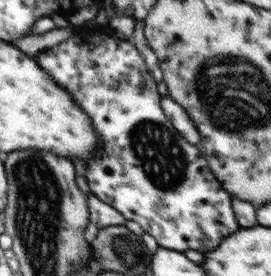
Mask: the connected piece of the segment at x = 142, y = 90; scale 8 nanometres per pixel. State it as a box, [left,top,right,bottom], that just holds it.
[36,36,240,251]

